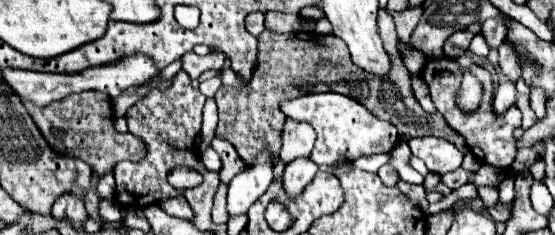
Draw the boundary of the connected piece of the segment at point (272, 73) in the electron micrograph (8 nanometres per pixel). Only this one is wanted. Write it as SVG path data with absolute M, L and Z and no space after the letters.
M393 20L389 26L381 28L381 40L393 64L389 76L373 76L363 68L357 68L357 64L353 64L349 56L347 44L333 34L331 36L321 36L315 32L275 34L265 30L259 36L259 64L257 70L253 72L251 84L243 88L221 86L215 94L219 106L219 124L215 136L229 140L247 166L253 164L261 148L269 148L273 152L273 162L279 162L281 128L285 126L287 118L281 112L279 102L315 92L339 92L345 96L353 96L377 118L395 124L401 134L401 140L405 142L415 136L439 136L455 144L463 154L467 154L469 148L465 140L445 124L443 116L427 114L417 102L411 86L411 74L401 62L401 56L397 52L397 32Z

